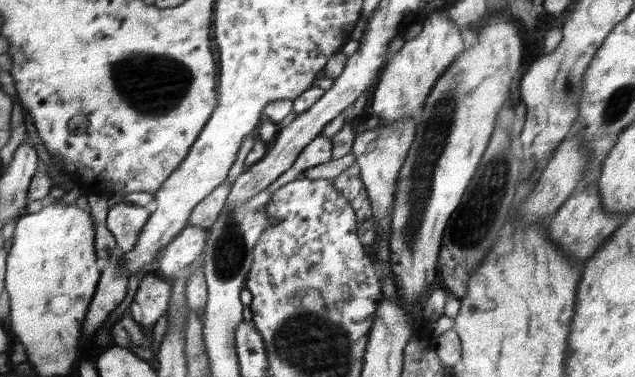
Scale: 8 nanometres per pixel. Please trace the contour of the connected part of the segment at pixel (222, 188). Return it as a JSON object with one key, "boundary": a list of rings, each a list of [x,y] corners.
{"boundary":[[[245,151],[239,153],[238,160],[234,161],[234,165],[231,168],[231,177],[227,176],[227,179],[223,181],[222,184],[219,184],[218,187],[194,209],[193,215],[190,216],[190,225],[209,229],[209,227],[216,222],[219,213],[221,213],[221,210],[223,210],[223,207],[226,205],[231,186],[244,172],[243,159],[245,159]]]}

